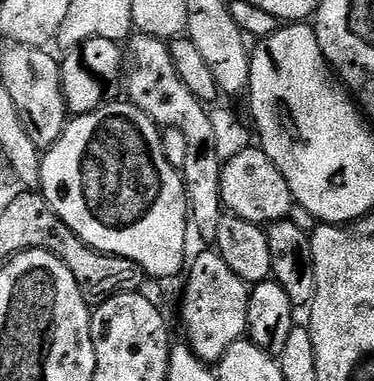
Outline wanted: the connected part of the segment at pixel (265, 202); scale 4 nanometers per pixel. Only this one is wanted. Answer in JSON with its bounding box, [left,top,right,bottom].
[221,146,294,226]

